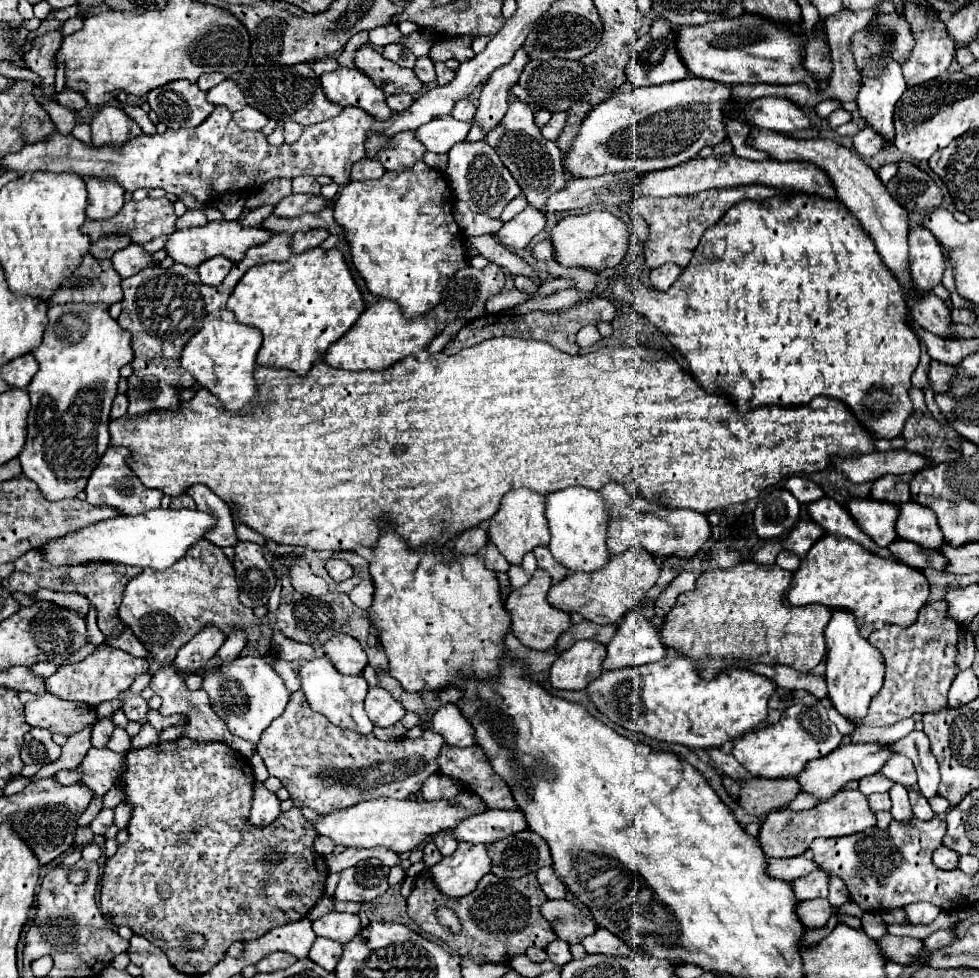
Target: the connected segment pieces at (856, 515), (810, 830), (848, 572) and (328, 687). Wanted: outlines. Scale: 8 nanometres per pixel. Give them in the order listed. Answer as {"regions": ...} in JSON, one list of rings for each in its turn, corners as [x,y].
{"regions":[[[[852,498],[846,504],[858,526],[880,546],[892,544],[896,540],[896,520],[900,506],[888,502],[876,502],[870,498]]],[[[840,790],[832,798],[820,802],[816,808],[810,810],[794,812],[788,808],[780,808],[776,812],[770,812],[760,826],[758,842],[768,858],[794,858],[804,854],[808,850],[808,844],[816,838],[848,836],[872,826],[876,826],[876,816],[868,806],[868,798],[858,790]]],[[[824,534],[800,560],[784,602],[790,606],[824,604],[830,610],[848,610],[856,616],[858,626],[908,626],[916,622],[918,610],[928,602],[928,594],[928,580],[920,570],[874,556],[844,536]]],[[[318,656],[314,660],[300,660],[300,680],[302,680],[302,690],[308,698],[308,704],[312,710],[324,714],[334,726],[340,728],[350,728],[360,734],[370,734],[374,724],[364,712],[364,696],[368,692],[368,684],[362,676],[344,676],[340,674],[324,656]]]]}

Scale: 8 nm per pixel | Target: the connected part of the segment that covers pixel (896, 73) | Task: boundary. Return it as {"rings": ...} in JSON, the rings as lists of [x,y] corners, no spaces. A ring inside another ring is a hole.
{"rings":[[[888,60],[882,78],[862,80],[862,88],[856,98],[858,114],[860,114],[860,120],[864,120],[868,128],[884,136],[884,148],[892,146],[894,142],[892,112],[906,88],[908,86],[902,76],[902,68],[898,62],[894,64],[892,60]]]}

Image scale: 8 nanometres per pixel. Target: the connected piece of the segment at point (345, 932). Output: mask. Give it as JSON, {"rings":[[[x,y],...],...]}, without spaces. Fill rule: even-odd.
{"rings":[[[330,912],[312,922],[316,936],[324,936],[330,940],[336,940],[340,944],[348,944],[358,932],[360,932],[360,918],[358,914],[340,914]]]}

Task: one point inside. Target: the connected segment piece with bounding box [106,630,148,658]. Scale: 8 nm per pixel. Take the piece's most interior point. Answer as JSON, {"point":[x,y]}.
{"point":[127,642]}

